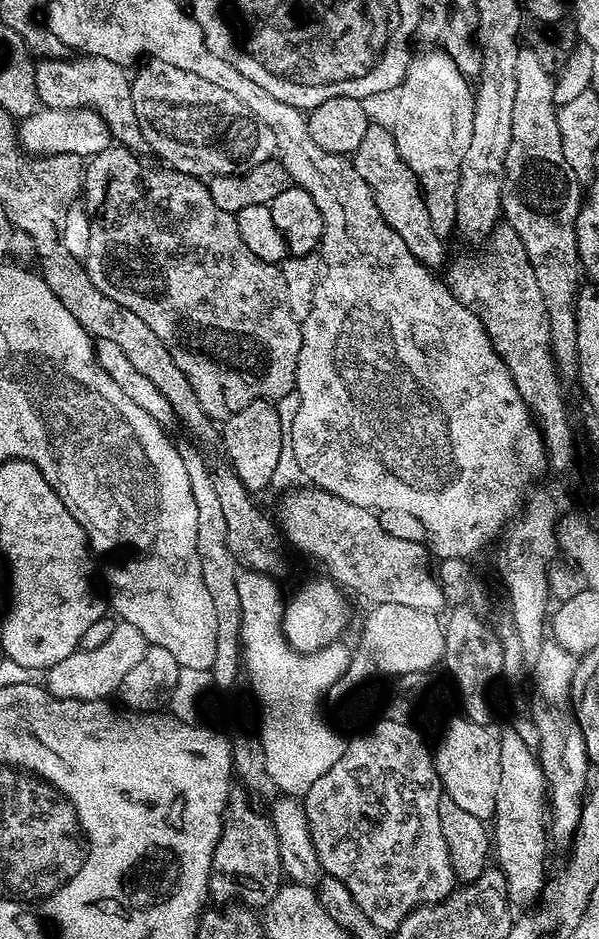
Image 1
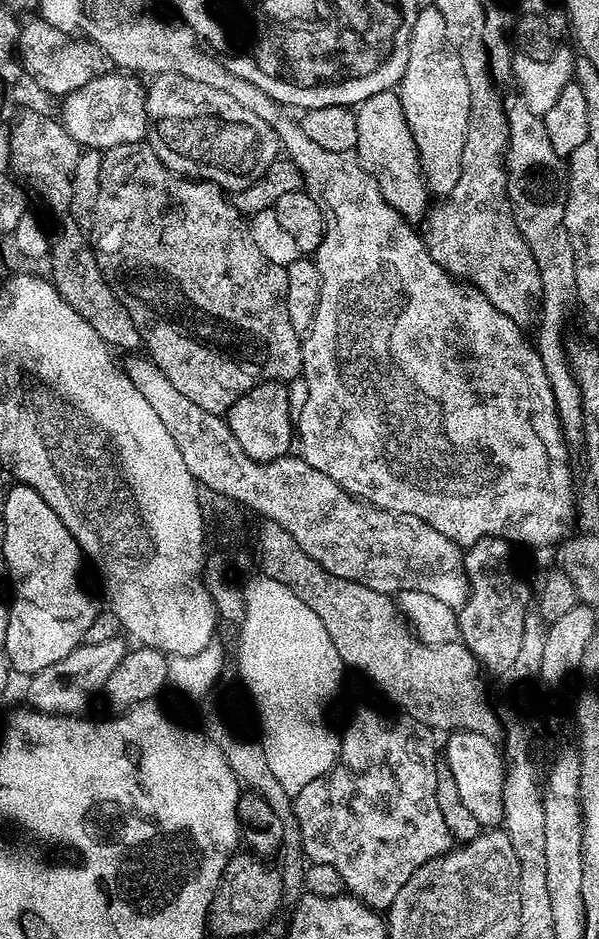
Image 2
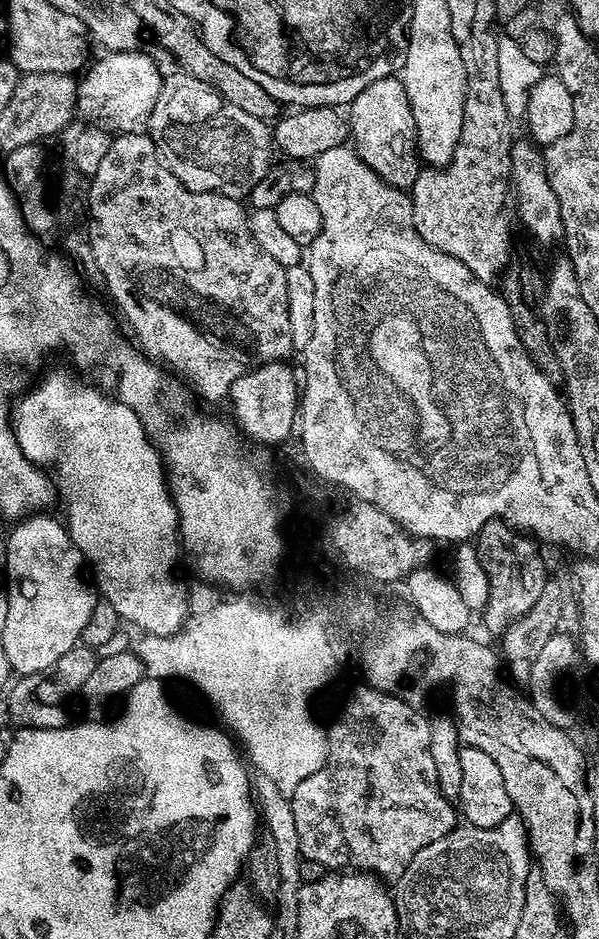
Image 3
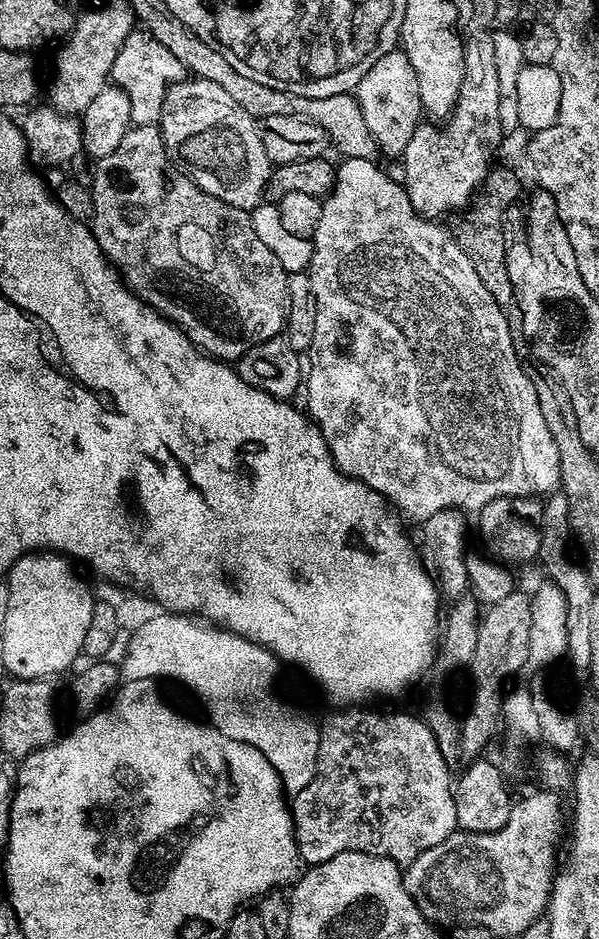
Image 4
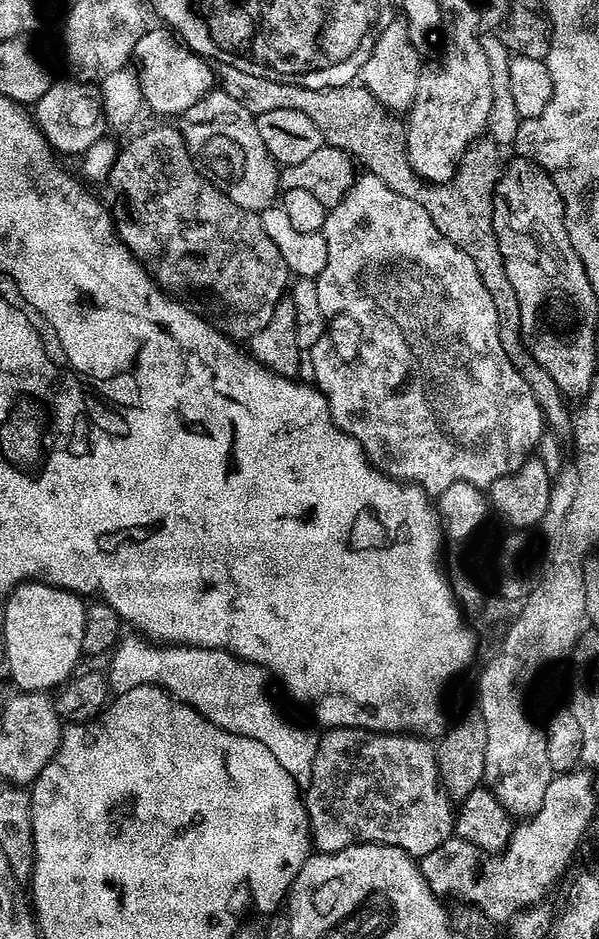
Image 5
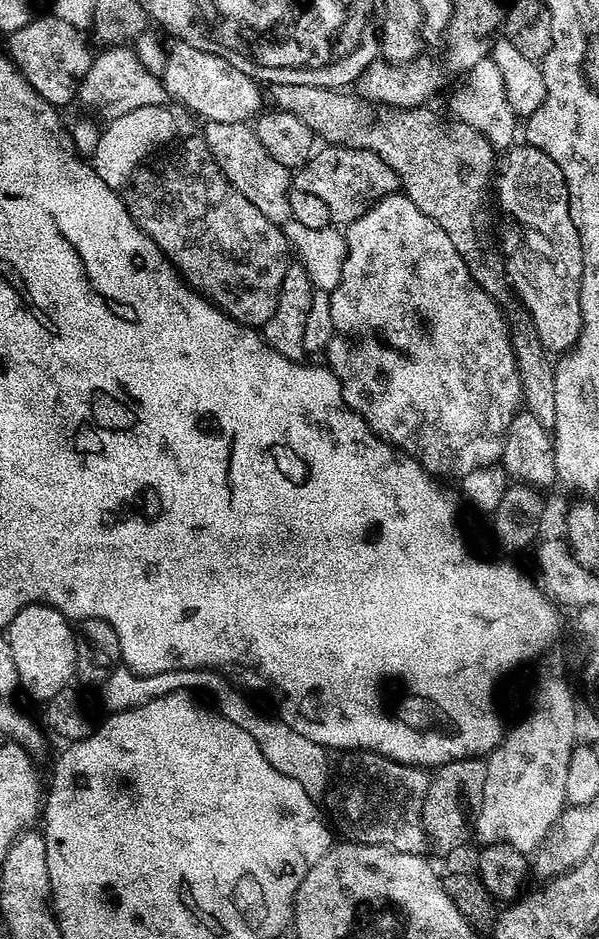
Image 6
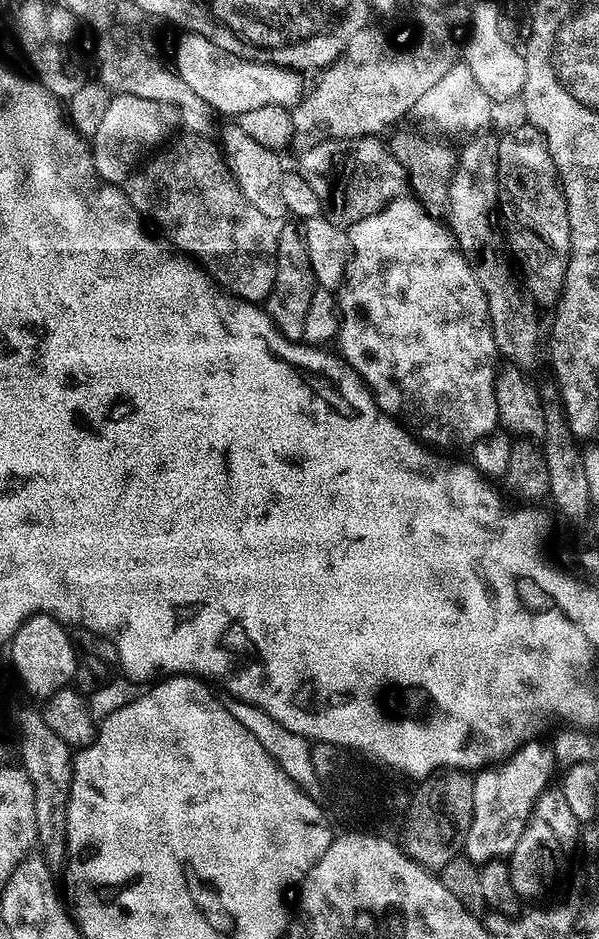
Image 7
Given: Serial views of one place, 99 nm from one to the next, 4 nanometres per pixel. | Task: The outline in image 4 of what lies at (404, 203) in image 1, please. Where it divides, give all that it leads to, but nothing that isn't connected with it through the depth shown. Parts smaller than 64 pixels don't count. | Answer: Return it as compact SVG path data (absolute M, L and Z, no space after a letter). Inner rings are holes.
M397 50L368 67L354 95L360 104L362 118L376 139L377 149L388 156L403 157L407 143L422 123L418 82L406 54Z

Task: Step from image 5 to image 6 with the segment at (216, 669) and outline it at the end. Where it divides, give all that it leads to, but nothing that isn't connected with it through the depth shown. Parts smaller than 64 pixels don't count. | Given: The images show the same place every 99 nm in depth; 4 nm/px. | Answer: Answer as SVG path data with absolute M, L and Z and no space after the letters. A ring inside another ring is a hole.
M116 666L108 673L104 683L99 685L98 692L100 692L101 702L108 707L107 711L114 713L120 712L123 708L133 708L144 703L145 700L165 696L170 692L201 688L202 691L208 692L209 698L213 700L211 703L215 705L221 716L225 716L230 722L246 730L246 734L250 734L250 738L258 742L262 754L266 754L266 762L270 762L274 770L286 774L286 778L294 778L294 782L298 782L298 786L302 786L302 790L306 790L306 794L310 794L312 800L323 801L330 784L330 779L328 780L329 753L318 742L310 742L310 738L298 734L298 730L286 726L286 722L282 722L275 715L267 716L254 701L247 700L224 676L227 675L216 670L195 668L175 668L172 671L139 676L137 672L132 672L129 668Z

